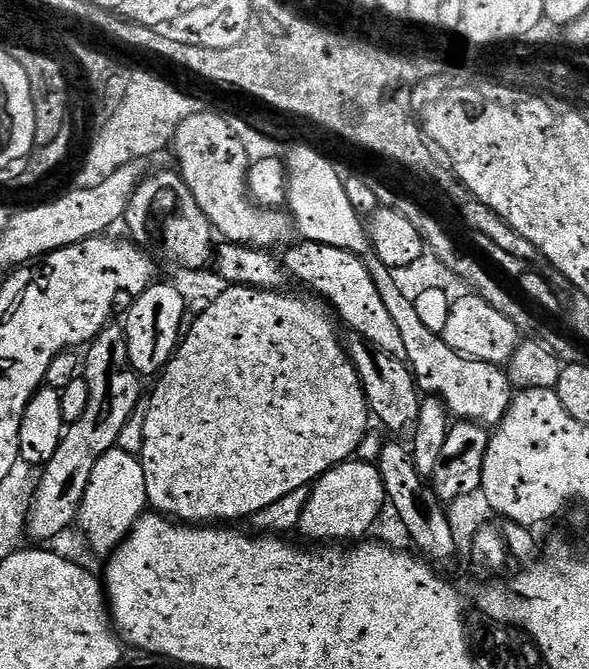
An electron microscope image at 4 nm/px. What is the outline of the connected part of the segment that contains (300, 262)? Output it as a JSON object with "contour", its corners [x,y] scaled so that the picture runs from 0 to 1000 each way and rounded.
{"contour":[[[525,359],[508,362],[479,387],[491,414],[497,420],[511,419],[523,430],[531,430],[542,447],[560,456],[562,465],[579,480],[586,478],[596,495],[615,505],[635,511],[642,523],[655,523],[664,532],[689,534],[689,517],[683,511],[683,499],[676,487],[669,487],[669,475],[662,475],[655,456],[649,451],[649,439],[642,439],[642,428],[635,428],[635,416],[628,416],[628,404],[601,380],[587,374],[574,374],[574,368],[535,365]]]}

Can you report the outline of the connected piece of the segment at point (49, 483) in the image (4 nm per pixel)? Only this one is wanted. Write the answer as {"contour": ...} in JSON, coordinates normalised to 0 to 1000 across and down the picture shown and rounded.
{"contour":[[[180,489],[148,516],[139,532],[139,567],[149,574],[153,601],[146,601],[139,625],[110,638],[109,653],[98,661],[98,674],[81,694],[73,695],[70,706],[75,707],[70,712],[66,707],[51,741],[44,801],[54,810],[81,810],[105,792],[131,782],[146,726],[153,726],[166,685],[205,662],[204,650],[217,626],[231,616],[241,564],[221,541],[221,523],[214,517],[209,489]]]}

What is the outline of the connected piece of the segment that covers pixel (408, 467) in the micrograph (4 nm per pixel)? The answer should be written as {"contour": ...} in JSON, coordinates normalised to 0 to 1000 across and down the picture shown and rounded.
{"contour":[[[647,662],[645,683],[635,689],[649,714],[652,738],[662,759],[672,764],[676,776],[686,782],[696,806],[706,812],[705,824],[728,840],[740,837],[767,837],[778,830],[769,794],[757,764],[756,749],[744,744],[725,716],[713,712],[699,689],[699,677],[679,664]]]}

